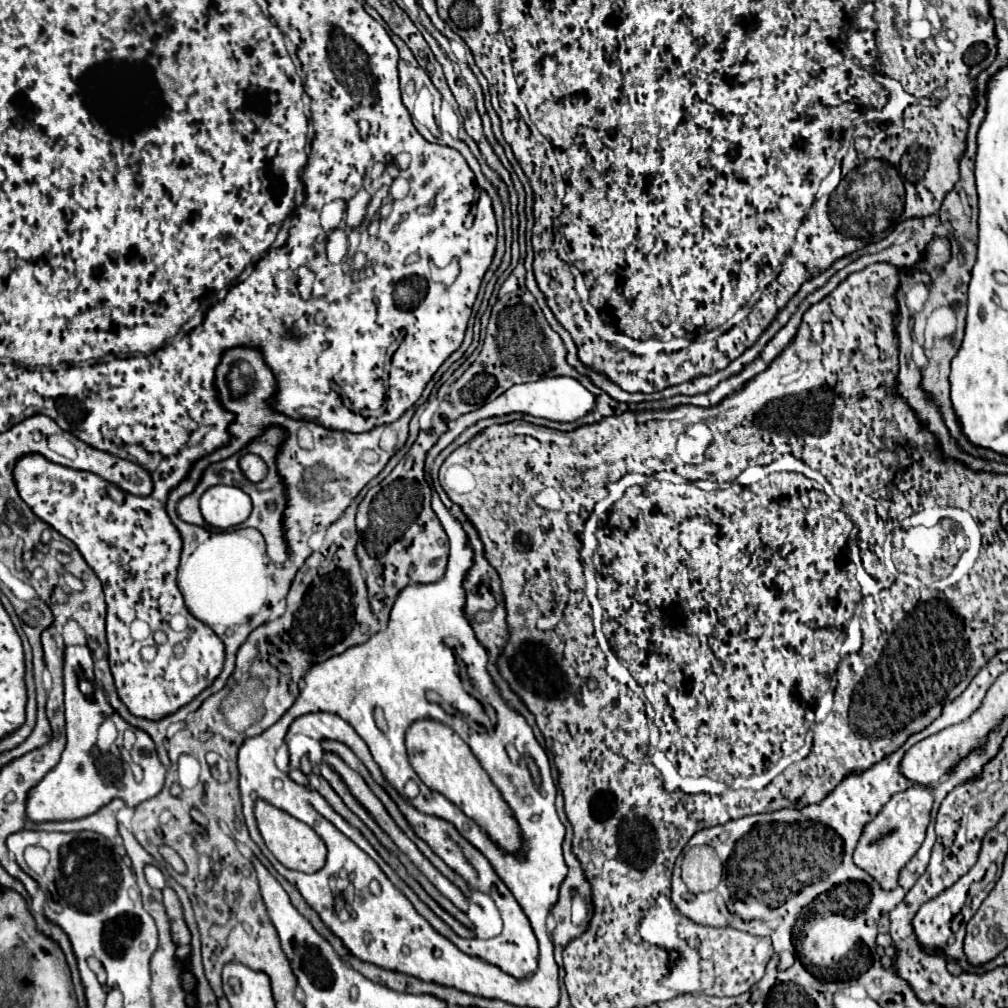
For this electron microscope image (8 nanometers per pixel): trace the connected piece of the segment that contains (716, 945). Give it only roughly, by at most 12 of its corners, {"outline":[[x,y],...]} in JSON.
{"outline":[[680,926],[700,952],[702,994],[738,996],[764,976],[770,938]]}

